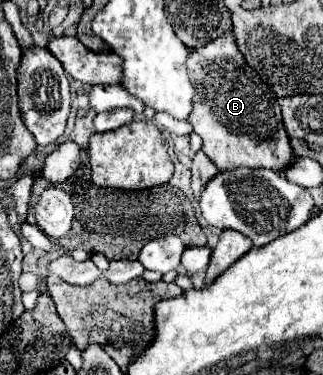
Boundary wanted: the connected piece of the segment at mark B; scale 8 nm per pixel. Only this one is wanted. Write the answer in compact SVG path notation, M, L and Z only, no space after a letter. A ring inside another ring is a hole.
M233 29L203 47L191 49L187 71L195 89L189 123L203 139L203 151L217 169L271 167L281 171L293 161L295 153L283 129L277 95L243 59Z

